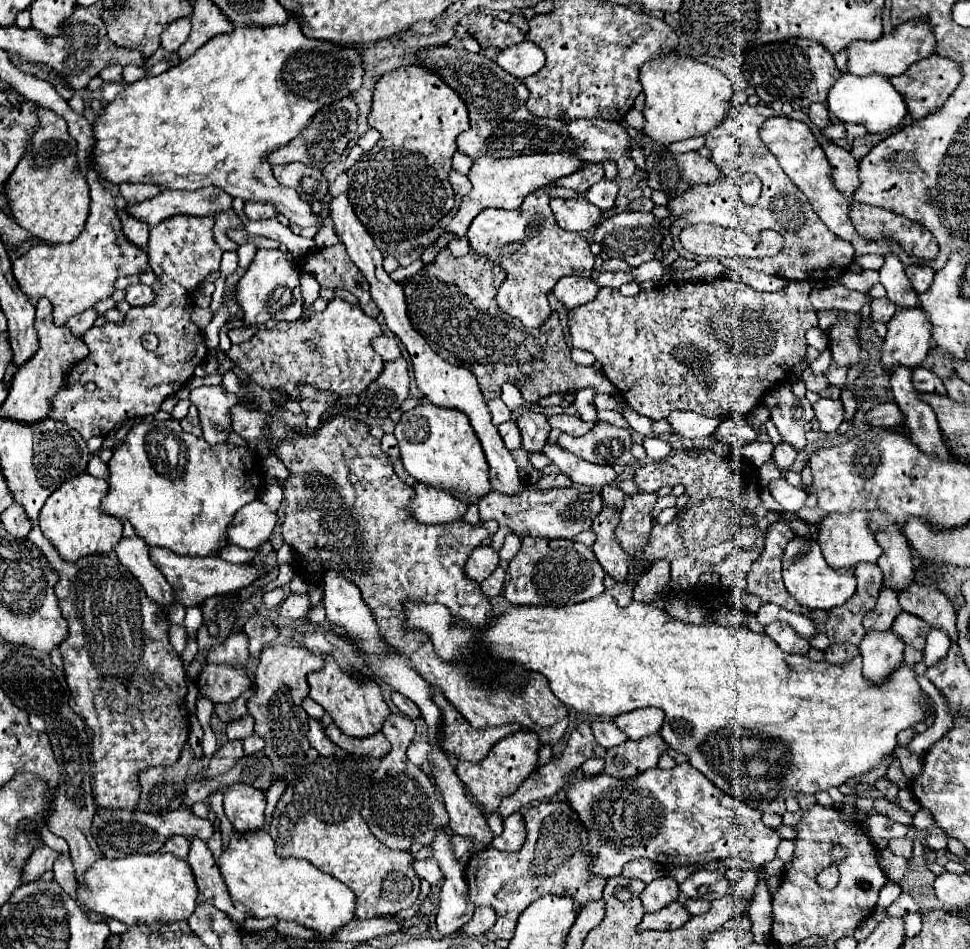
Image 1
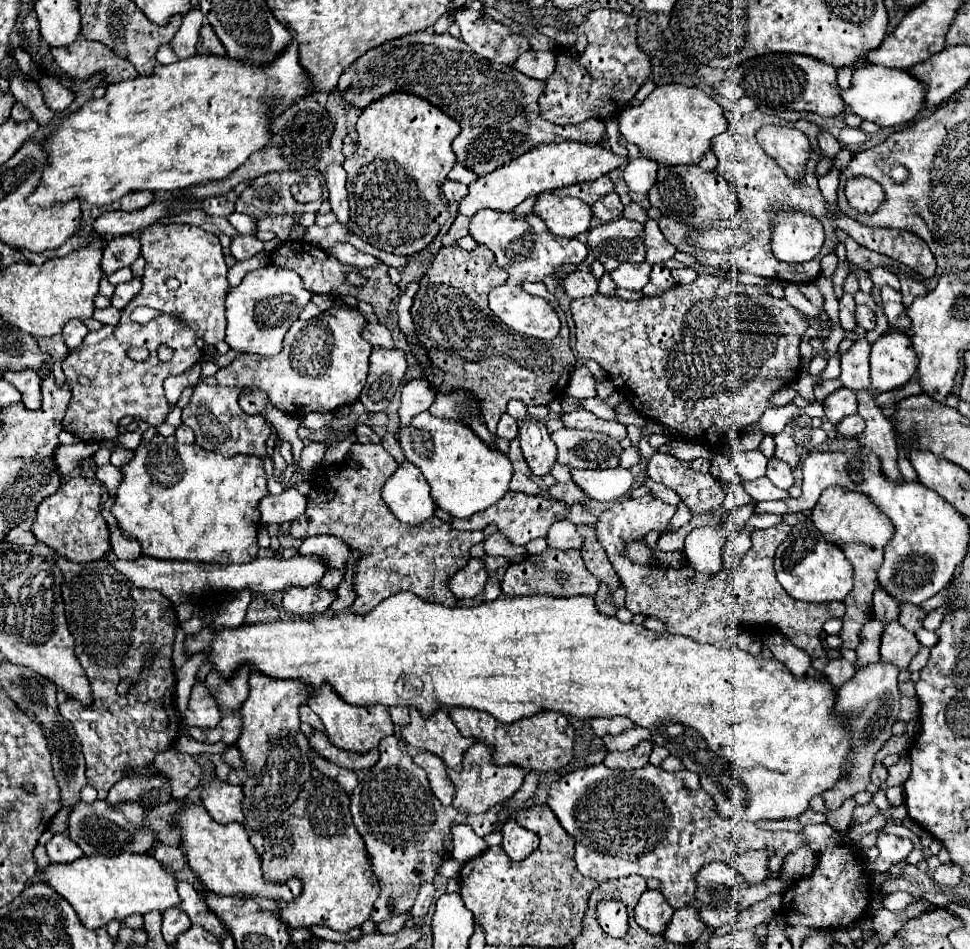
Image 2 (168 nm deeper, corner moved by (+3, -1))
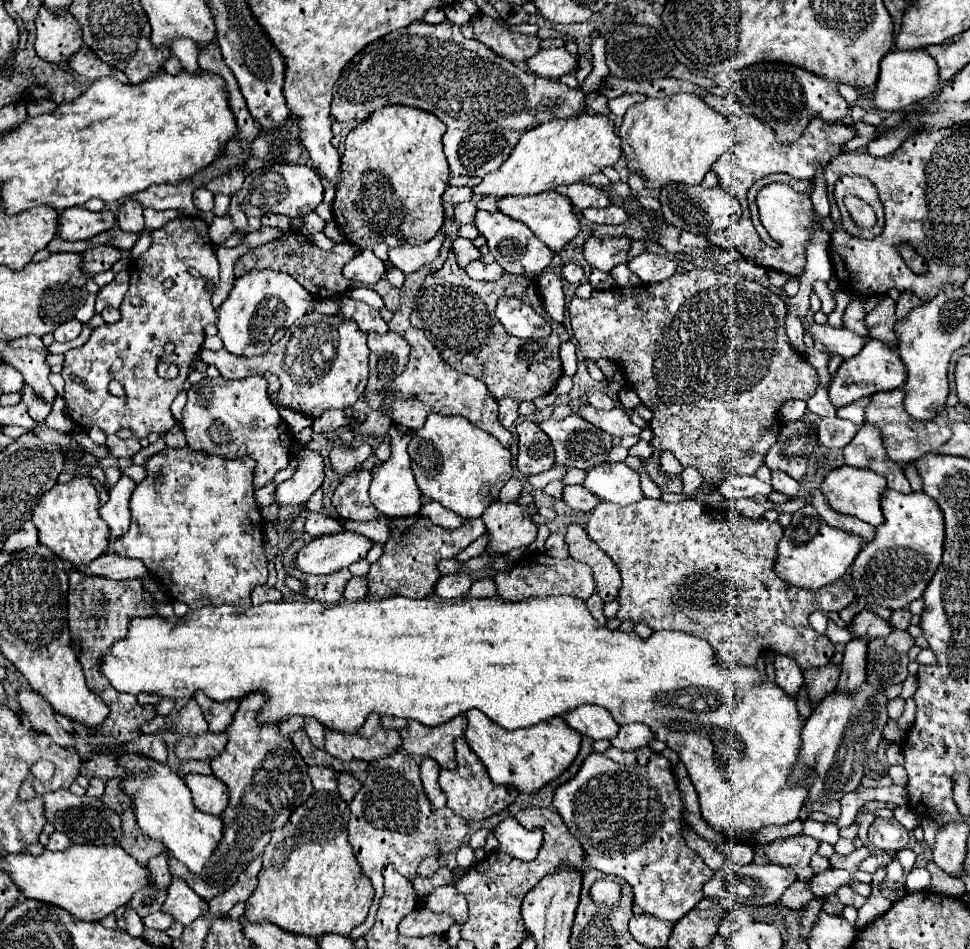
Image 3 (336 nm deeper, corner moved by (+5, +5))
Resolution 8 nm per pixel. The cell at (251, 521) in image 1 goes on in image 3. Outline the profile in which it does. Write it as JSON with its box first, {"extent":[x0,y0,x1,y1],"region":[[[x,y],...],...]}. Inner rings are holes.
{"extent":[275,448,323,506],"region":[[[301,448],[301,464],[295,474],[275,488],[275,502],[283,506],[305,504],[323,484],[323,458],[317,452]]]}

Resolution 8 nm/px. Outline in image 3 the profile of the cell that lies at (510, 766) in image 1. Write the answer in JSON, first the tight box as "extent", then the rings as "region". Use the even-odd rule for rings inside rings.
{"extent":[439,738,519,820],"region":[[[463,738],[455,740],[455,756],[457,756],[457,768],[441,770],[439,776],[439,786],[447,796],[447,808],[451,808],[455,814],[463,816],[465,820],[483,820],[501,812],[517,798],[519,792],[515,786],[495,786],[495,782],[483,768],[483,762],[471,752],[471,748]]]}

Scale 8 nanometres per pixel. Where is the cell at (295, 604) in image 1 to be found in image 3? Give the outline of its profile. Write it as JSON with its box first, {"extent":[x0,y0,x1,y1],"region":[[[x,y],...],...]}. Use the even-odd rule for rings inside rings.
{"extent":[291,568,351,604],"region":[[[347,568],[333,572],[329,576],[307,576],[303,572],[291,570],[291,576],[303,582],[303,596],[307,600],[317,600],[323,604],[339,604],[343,598],[343,588],[351,578],[351,572]]]}

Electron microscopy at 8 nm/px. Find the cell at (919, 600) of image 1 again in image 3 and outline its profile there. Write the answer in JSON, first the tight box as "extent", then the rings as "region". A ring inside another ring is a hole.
{"extent":[891,608,911,630],"region":[[[901,608],[901,610],[895,610],[893,614],[891,614],[891,626],[893,628],[899,628],[899,630],[907,630],[909,628],[909,624],[911,624],[911,610],[907,610],[907,608]]]}

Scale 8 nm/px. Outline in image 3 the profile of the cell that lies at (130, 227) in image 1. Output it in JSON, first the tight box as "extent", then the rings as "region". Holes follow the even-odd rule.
{"extent":[85,246,123,274],"region":[[[95,246],[91,250],[85,250],[85,270],[87,274],[97,274],[111,270],[111,266],[123,258],[123,252],[113,246]]]}

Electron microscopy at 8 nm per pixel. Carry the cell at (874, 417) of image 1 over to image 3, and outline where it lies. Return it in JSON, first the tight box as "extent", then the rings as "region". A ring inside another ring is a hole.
{"extent":[817,418,859,448],"region":[[[821,418],[821,422],[817,424],[817,436],[819,442],[827,448],[843,448],[849,444],[849,440],[857,434],[859,426],[843,420],[843,418]]]}

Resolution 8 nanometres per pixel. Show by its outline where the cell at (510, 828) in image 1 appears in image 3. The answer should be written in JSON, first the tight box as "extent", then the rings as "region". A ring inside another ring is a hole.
{"extent":[493,816,543,860],"region":[[[507,816],[503,822],[499,822],[493,834],[499,840],[499,850],[519,860],[535,860],[543,840],[543,828],[527,830],[513,816]]]}

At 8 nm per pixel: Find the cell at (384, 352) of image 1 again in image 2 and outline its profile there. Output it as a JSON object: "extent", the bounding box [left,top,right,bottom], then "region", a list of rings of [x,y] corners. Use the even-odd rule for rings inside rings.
{"extent":[363,322,393,348],"region":[[[367,322],[363,328],[363,338],[373,344],[373,346],[381,346],[381,348],[393,348],[393,340],[391,340],[391,332],[379,324],[379,322]]]}

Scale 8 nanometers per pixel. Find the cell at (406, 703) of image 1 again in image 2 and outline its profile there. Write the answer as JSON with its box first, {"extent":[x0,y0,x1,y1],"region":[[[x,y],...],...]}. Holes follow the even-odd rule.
{"extent":[389,708,409,726],"region":[[[389,708],[389,714],[391,714],[391,722],[395,726],[407,726],[409,724],[409,710],[407,708]]]}

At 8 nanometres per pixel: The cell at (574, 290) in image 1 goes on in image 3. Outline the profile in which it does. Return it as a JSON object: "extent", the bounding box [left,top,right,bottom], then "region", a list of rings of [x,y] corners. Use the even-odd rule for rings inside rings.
{"extent":[561,262,587,284],"region":[[[569,262],[569,264],[565,264],[565,266],[563,266],[561,276],[563,276],[567,282],[571,282],[571,284],[581,284],[581,282],[585,282],[585,280],[587,280],[587,276],[585,276],[583,268],[581,268],[581,266],[577,266],[577,264],[573,264],[573,262]]]}

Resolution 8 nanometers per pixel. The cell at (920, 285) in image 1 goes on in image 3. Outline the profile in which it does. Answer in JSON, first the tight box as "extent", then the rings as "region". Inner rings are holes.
{"extent":[897,290,921,318],"region":[[[903,290],[901,296],[899,296],[899,300],[897,300],[897,316],[903,318],[911,308],[915,308],[915,306],[919,306],[919,304],[921,304],[921,300],[919,300],[913,292]]]}

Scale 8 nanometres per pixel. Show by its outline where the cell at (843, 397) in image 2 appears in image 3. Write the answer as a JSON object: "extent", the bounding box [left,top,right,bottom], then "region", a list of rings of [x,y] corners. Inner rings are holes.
{"extent":[829,340,905,408],"region":[[[869,340],[863,350],[859,352],[859,356],[845,360],[841,364],[841,368],[837,370],[837,374],[833,376],[831,384],[829,384],[829,398],[833,402],[835,408],[843,408],[863,396],[873,396],[875,392],[883,392],[883,390],[895,390],[901,388],[905,384],[905,366],[903,360],[899,358],[897,350],[887,346],[883,340]]]}

